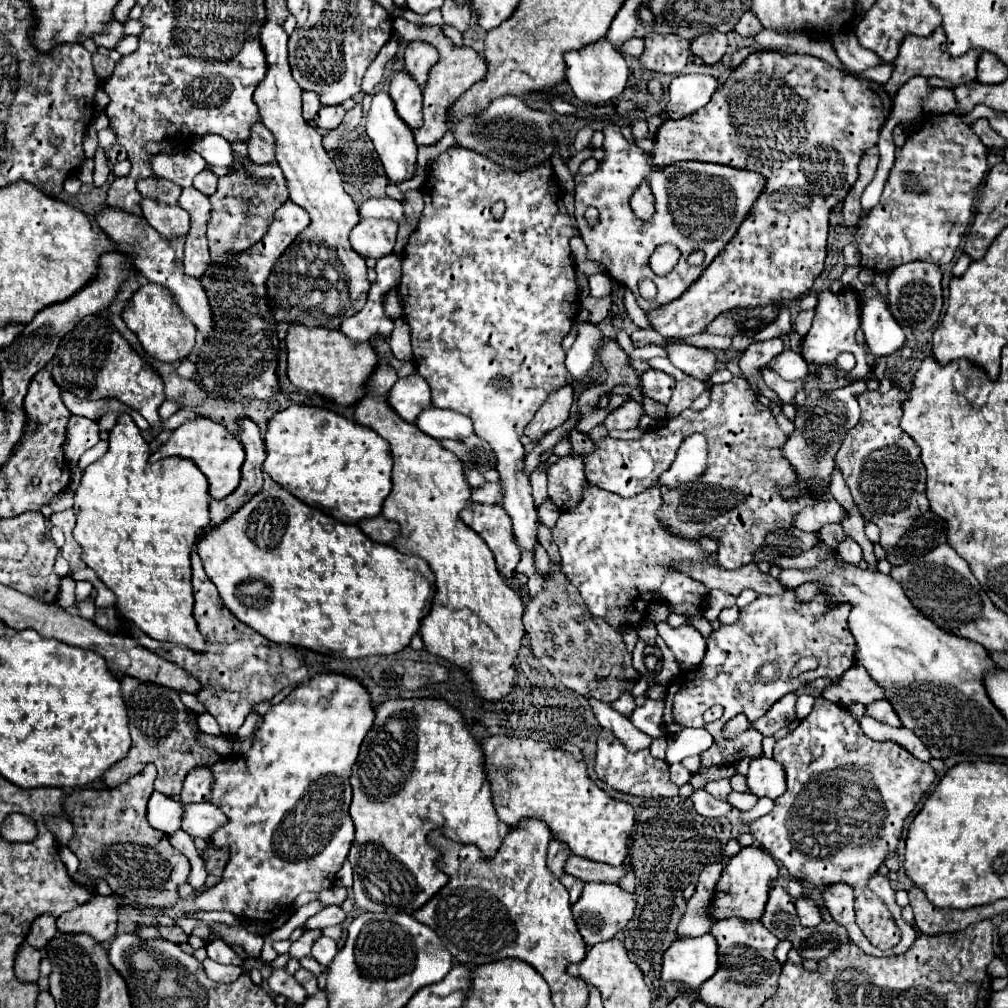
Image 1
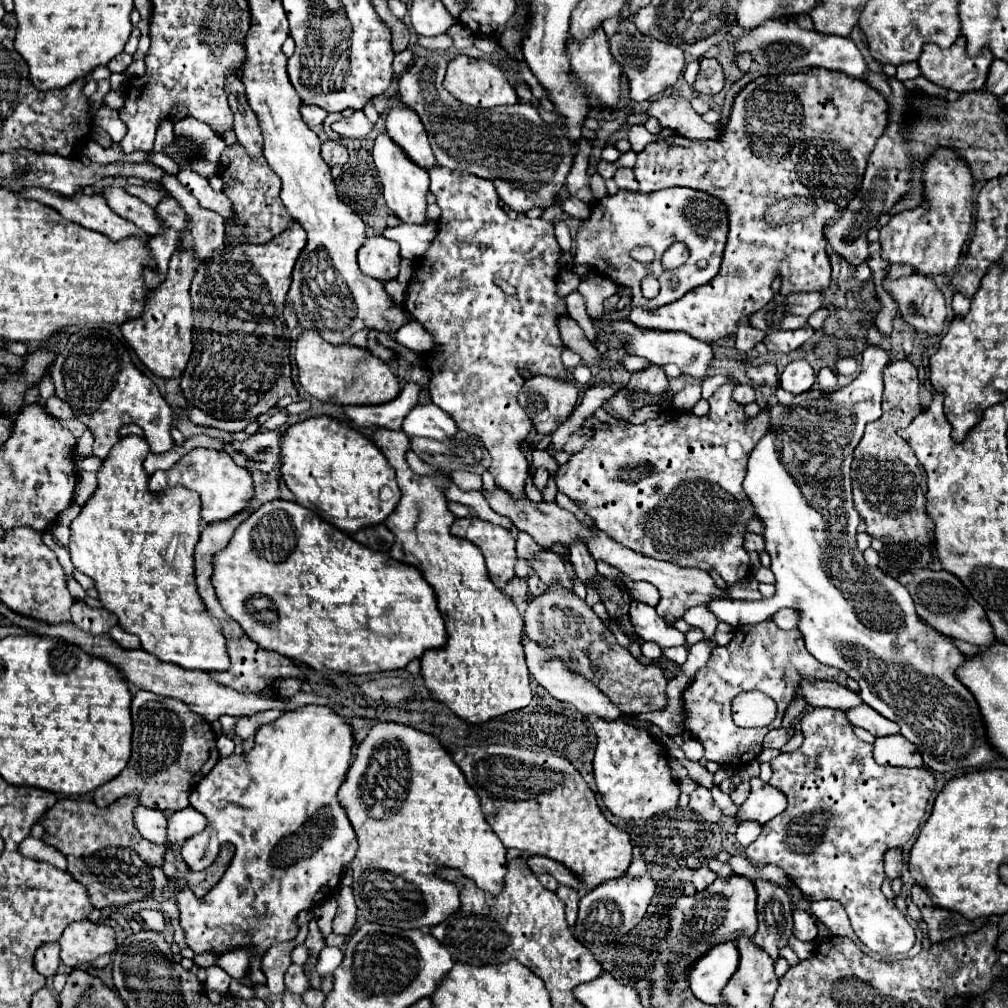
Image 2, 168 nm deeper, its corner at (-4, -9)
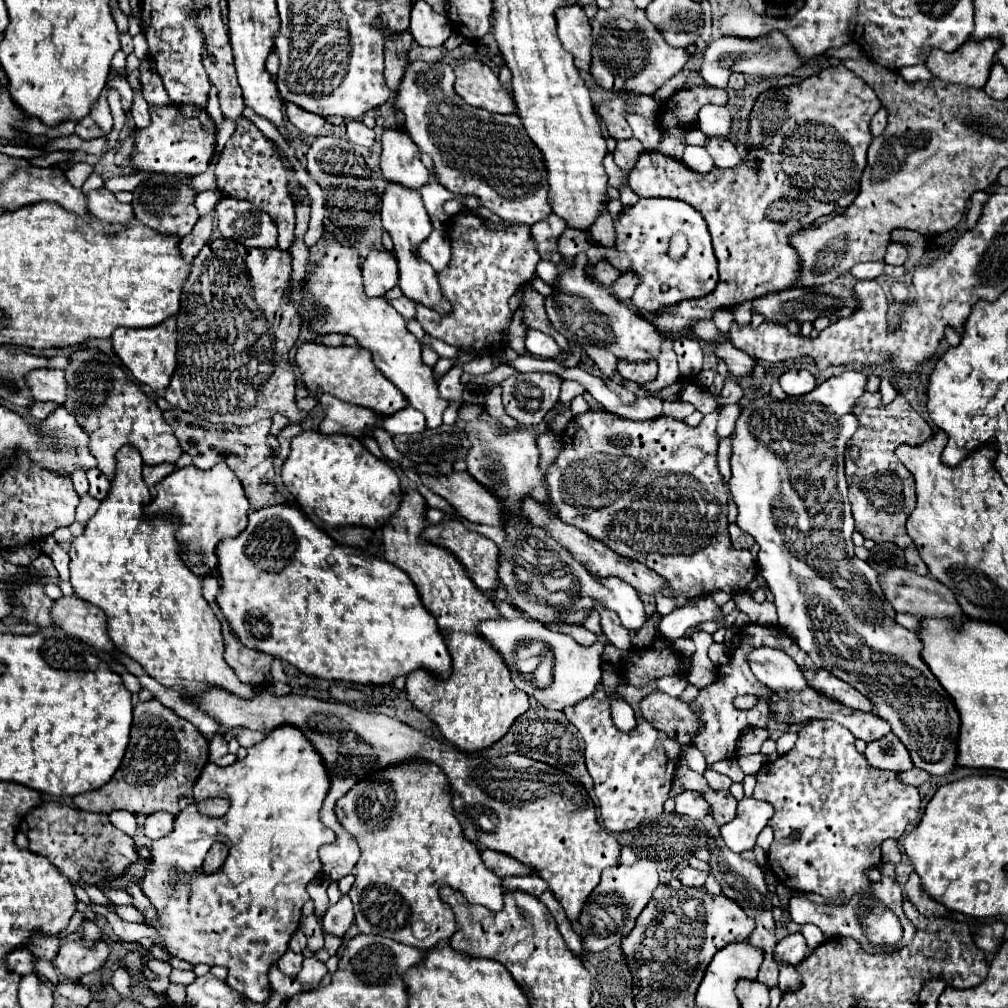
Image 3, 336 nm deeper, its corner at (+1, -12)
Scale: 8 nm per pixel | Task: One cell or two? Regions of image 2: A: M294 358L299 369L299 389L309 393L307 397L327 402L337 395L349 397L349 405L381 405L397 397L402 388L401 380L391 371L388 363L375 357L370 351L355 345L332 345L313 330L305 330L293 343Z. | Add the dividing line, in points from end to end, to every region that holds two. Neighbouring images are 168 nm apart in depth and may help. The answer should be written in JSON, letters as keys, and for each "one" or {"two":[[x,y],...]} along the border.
{"A":"one"}

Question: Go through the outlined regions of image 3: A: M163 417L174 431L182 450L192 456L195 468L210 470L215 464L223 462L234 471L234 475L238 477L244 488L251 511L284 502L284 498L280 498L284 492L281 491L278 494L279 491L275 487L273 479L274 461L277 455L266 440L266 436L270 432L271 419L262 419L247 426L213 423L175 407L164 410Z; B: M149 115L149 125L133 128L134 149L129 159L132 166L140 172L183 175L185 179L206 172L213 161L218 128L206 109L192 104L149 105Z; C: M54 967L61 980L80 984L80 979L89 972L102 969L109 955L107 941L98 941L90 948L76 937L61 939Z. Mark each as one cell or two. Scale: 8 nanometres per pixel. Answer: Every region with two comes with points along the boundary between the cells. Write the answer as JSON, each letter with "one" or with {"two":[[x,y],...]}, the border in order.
{"A":"one","B":"one","C":"one"}

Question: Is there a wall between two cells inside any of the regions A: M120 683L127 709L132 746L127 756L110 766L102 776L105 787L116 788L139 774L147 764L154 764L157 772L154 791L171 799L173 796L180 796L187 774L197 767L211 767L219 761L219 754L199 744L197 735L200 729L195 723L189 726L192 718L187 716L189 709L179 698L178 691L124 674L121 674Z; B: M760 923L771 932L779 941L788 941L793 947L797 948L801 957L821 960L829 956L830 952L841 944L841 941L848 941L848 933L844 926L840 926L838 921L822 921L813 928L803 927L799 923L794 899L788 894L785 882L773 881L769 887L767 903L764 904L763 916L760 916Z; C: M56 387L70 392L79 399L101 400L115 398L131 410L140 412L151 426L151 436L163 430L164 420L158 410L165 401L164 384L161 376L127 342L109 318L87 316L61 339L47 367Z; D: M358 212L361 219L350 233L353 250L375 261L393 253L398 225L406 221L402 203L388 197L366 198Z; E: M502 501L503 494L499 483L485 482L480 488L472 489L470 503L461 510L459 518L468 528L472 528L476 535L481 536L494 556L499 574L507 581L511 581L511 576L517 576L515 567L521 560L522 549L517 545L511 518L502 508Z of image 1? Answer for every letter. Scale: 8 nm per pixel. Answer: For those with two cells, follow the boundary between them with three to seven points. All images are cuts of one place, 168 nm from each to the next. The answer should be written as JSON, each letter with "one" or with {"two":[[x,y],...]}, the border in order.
{"A":"one","B":"one","C":"one","D":{"two":[[361,218],[388,218],[393,219],[398,224]]},"E":{"two":[[470,503],[486,502],[501,505]]}}

